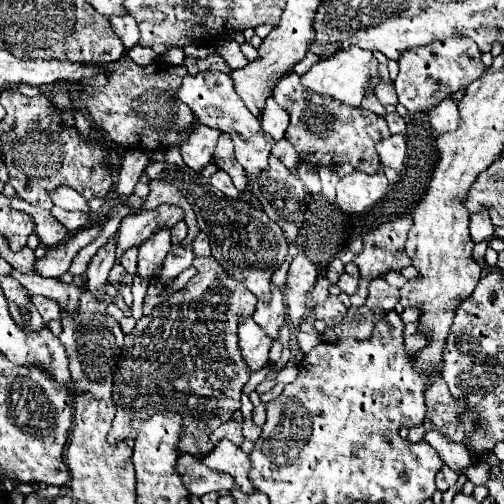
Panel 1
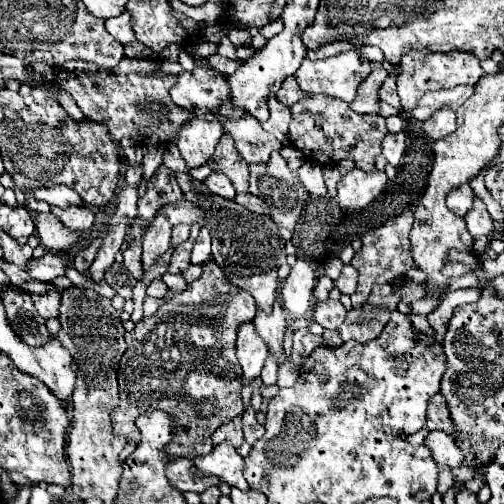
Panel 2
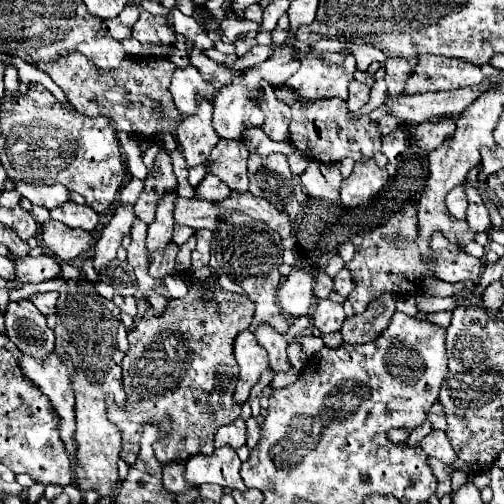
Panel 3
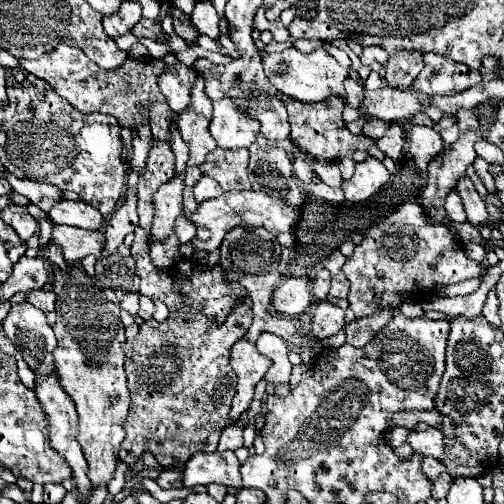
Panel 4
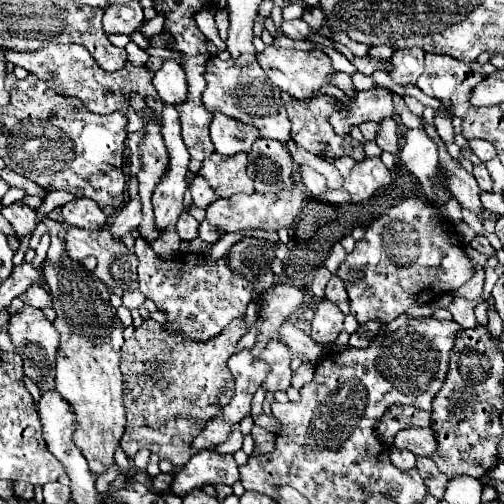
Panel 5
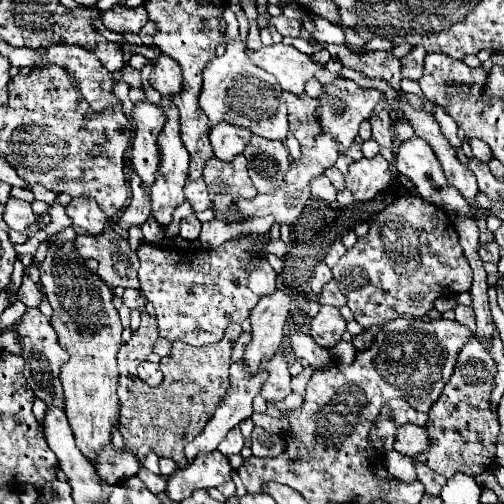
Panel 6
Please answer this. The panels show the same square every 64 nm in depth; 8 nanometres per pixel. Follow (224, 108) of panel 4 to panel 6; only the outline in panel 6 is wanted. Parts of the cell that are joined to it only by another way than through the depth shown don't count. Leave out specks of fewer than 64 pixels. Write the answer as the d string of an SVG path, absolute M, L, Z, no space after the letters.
M218 124L210 130L210 144L214 150L214 156L218 160L234 160L238 154L242 154L242 150L248 146L252 138L252 132L248 132L246 128L238 128L232 124Z

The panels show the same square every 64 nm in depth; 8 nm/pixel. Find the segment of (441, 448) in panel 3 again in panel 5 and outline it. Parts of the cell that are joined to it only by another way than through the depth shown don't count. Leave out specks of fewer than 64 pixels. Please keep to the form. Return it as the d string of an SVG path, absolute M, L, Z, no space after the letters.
M411 427L400 430L393 443L399 449L431 457L436 452L436 438L432 428Z

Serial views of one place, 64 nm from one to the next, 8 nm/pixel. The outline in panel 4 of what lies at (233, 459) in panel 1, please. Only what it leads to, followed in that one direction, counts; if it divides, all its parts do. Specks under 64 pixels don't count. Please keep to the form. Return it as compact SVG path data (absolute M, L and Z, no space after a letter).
M196 452L184 466L182 472L182 486L184 488L194 488L200 484L224 484L224 486L234 486L242 488L240 480L240 462L234 456L234 452Z

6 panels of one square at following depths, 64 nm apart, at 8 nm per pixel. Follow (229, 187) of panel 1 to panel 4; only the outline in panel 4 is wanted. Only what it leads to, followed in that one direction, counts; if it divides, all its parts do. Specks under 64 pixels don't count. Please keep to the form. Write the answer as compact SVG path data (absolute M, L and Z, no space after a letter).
M202 176L202 178L200 178L196 184L194 184L192 192L194 192L196 202L200 204L200 202L204 202L204 200L218 198L218 196L222 194L222 188L220 188L220 186L216 184L216 180L212 180L210 176Z

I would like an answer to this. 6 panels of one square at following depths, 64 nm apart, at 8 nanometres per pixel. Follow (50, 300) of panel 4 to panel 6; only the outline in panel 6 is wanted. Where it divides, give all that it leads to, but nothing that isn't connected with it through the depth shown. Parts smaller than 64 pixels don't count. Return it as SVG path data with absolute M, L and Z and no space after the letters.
M24 276L24 282L18 290L18 300L24 302L26 306L38 306L42 302L42 294L40 294L38 286L28 276Z

